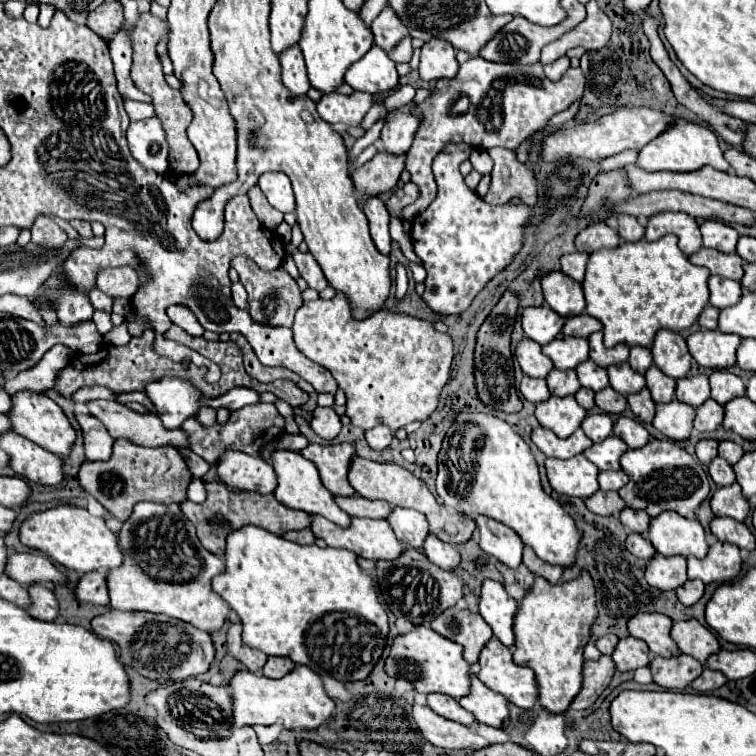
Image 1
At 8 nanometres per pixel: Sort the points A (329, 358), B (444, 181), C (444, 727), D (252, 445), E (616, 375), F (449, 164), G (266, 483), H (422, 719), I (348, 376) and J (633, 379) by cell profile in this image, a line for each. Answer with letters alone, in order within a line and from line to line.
A I
B F
C H
D
E J
G

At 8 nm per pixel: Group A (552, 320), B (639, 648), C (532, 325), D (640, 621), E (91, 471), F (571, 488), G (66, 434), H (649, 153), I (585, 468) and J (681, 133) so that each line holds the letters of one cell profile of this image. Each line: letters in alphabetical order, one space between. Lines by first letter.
A C
B
D
E
F I
G
H J

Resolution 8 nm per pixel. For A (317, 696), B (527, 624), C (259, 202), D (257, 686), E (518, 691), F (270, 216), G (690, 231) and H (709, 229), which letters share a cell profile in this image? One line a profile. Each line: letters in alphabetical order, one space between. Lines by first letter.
A D
B
C F
E
G
H

